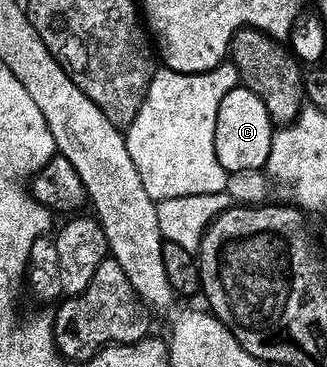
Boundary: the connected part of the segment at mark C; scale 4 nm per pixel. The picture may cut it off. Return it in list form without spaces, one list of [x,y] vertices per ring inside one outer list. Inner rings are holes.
[[[237,85],[222,97],[214,125],[214,153],[229,173],[233,171],[259,171],[265,166],[272,148],[274,124],[266,113],[266,105],[250,88]]]

